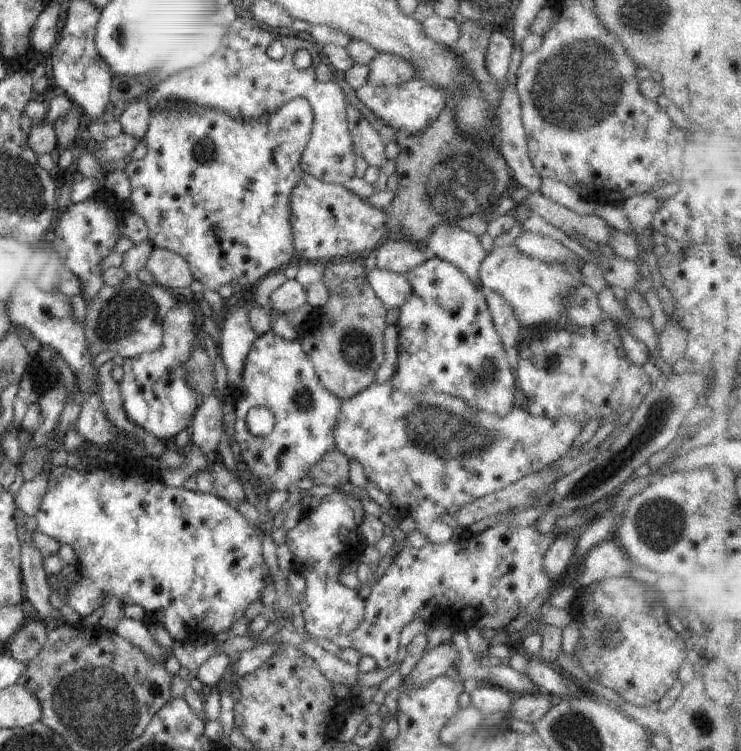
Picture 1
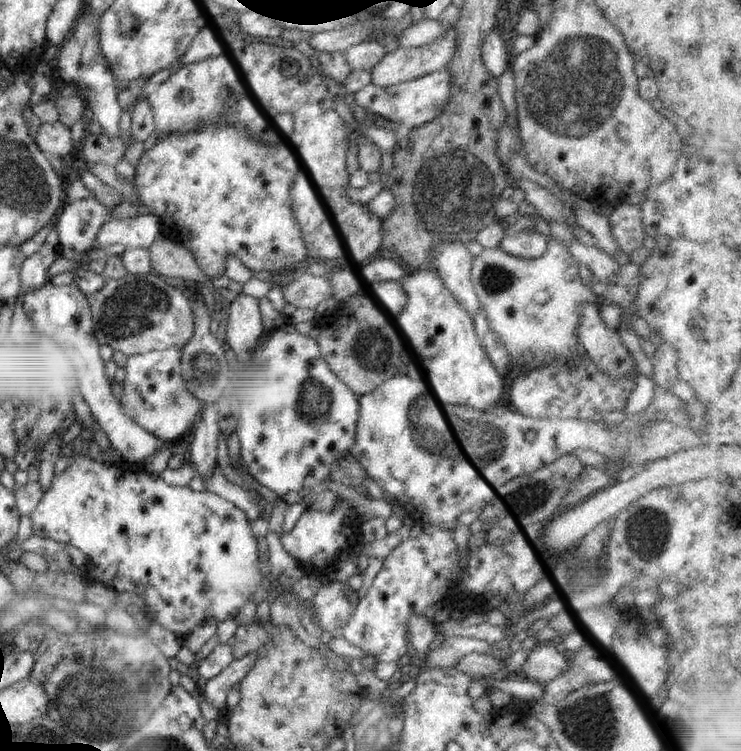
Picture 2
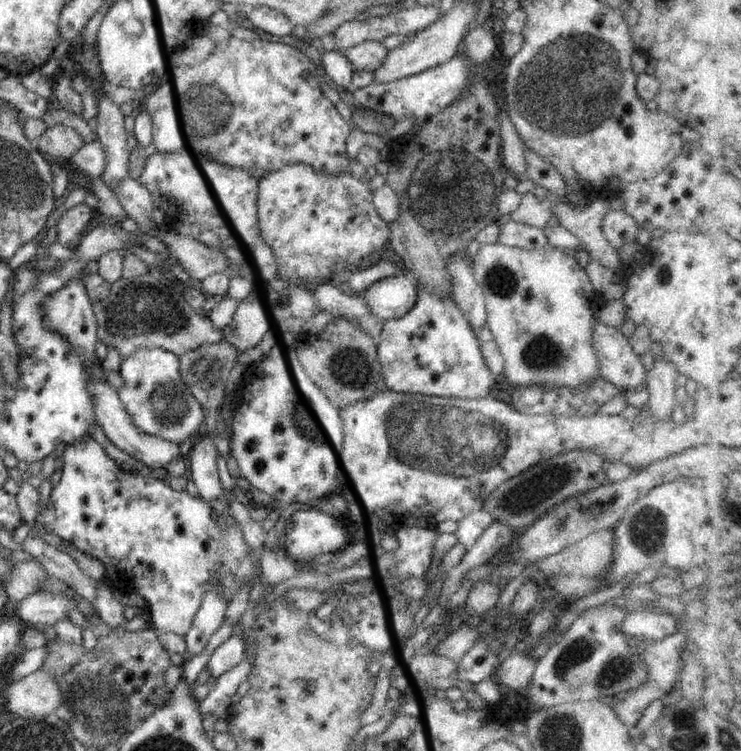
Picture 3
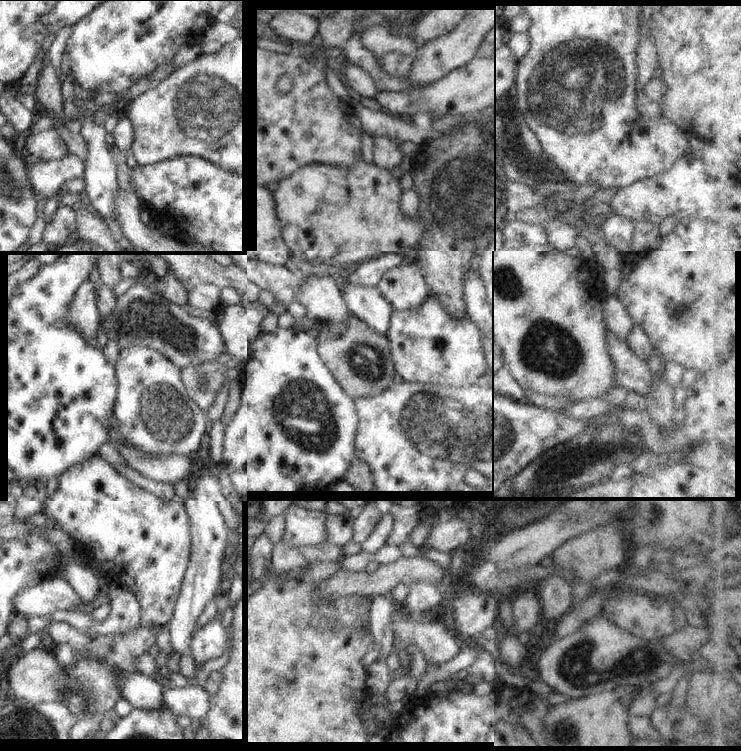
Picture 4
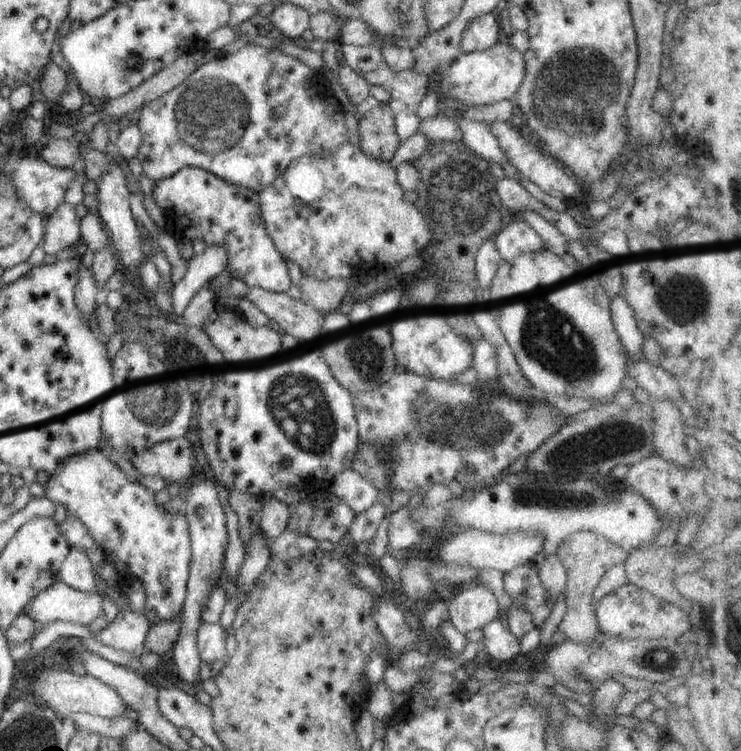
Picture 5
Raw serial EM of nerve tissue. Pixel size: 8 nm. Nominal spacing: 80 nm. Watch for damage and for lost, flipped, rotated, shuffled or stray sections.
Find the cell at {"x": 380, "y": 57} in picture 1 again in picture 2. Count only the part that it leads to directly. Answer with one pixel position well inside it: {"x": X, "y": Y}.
{"x": 399, "y": 66}

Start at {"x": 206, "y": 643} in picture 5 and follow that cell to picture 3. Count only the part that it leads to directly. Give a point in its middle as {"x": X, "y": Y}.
{"x": 225, "y": 657}

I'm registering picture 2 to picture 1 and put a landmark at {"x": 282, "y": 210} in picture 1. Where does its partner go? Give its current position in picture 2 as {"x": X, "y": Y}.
{"x": 295, "y": 202}

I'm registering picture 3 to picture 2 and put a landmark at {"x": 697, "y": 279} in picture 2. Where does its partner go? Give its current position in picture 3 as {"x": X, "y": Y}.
{"x": 696, "y": 278}

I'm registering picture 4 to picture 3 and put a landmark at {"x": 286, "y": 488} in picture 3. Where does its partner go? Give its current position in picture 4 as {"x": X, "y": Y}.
{"x": 275, "y": 481}

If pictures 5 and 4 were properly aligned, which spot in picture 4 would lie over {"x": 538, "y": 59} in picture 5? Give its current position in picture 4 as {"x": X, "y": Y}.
{"x": 538, "y": 57}

